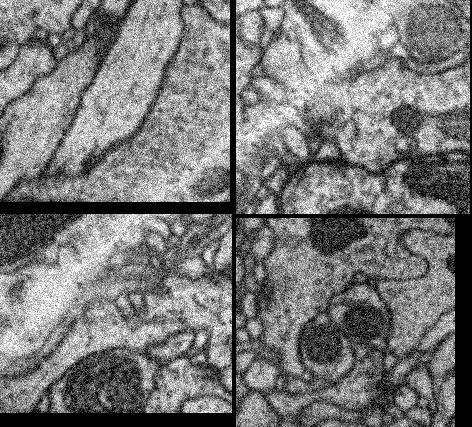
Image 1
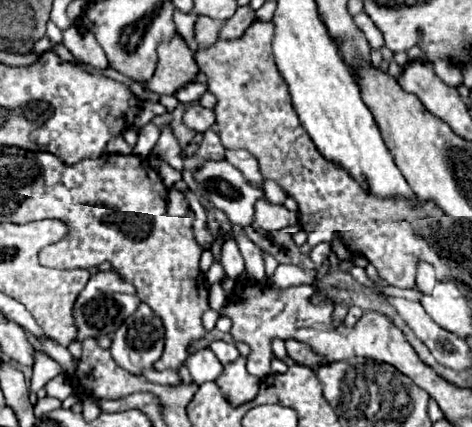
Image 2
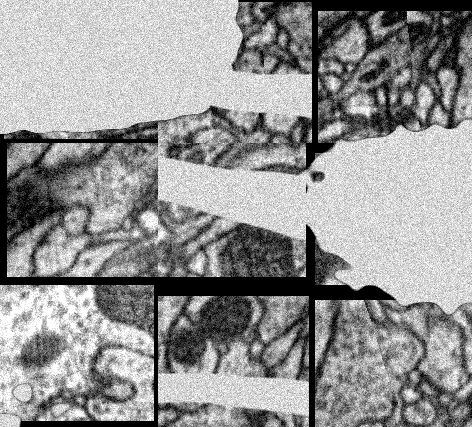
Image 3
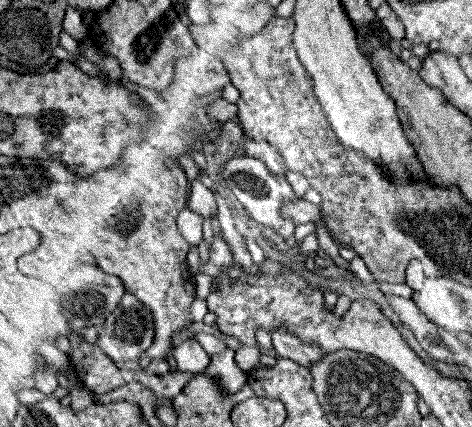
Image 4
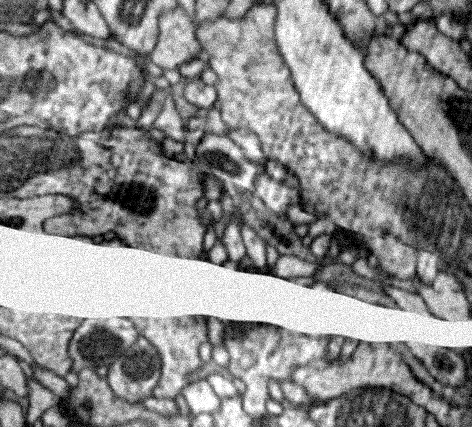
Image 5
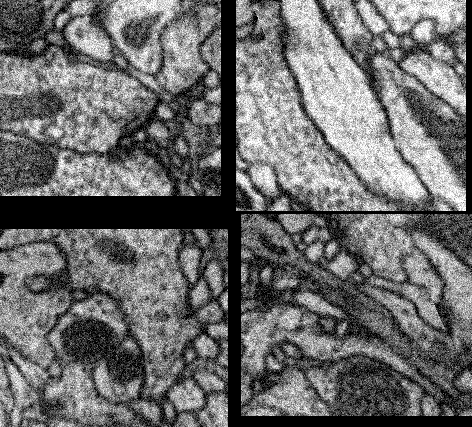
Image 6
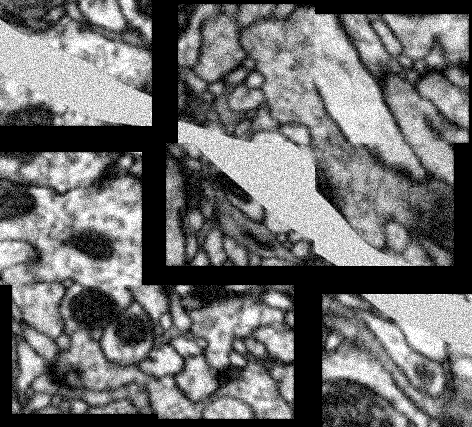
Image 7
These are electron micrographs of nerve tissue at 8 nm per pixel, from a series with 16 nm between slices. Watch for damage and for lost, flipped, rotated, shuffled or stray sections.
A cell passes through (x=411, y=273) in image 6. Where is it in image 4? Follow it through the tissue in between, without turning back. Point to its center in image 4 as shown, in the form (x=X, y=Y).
(x=415, y=276)

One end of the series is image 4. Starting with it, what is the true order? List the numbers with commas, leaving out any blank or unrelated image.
4, 1, 2, 5, 7, 3, 6

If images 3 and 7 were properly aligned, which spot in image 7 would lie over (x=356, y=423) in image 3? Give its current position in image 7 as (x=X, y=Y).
(x=308, y=125)

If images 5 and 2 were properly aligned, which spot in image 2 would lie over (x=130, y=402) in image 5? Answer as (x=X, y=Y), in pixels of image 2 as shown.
(x=132, y=374)

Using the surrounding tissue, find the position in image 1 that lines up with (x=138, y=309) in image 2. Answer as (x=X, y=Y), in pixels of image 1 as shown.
(x=326, y=319)

